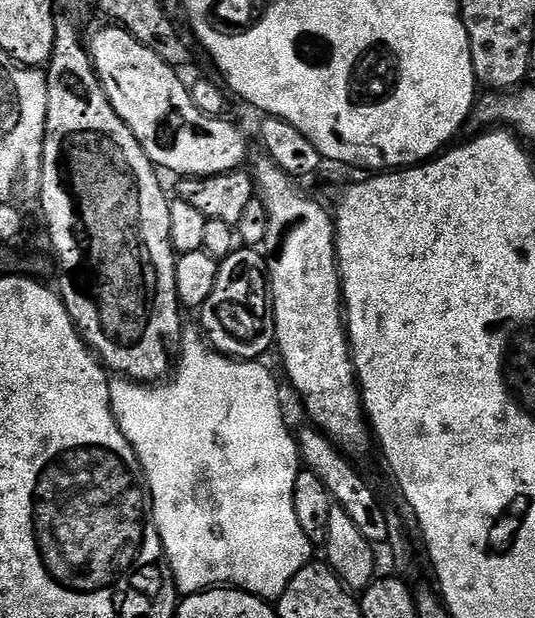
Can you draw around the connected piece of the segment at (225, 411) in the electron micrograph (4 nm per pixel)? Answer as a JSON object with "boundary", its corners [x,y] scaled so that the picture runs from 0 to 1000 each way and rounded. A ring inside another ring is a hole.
{"boundary":[[[372,534],[344,536],[338,561],[331,570],[331,600],[325,608],[327,621],[254,618],[236,612],[209,613],[207,668],[215,673],[219,689],[249,722],[267,756],[275,791],[282,794],[282,840],[293,851],[293,864],[305,879],[305,896],[320,917],[320,934],[327,937],[327,950],[344,966],[411,948],[430,948],[488,971],[520,972],[521,964],[533,961],[533,948],[548,942],[548,929],[555,929],[555,922],[563,922],[572,913],[583,911],[585,882],[578,871],[570,871],[570,858],[563,858],[563,850],[555,846],[555,825],[548,825],[548,786],[563,762],[559,715],[553,701],[544,701],[529,681],[529,660],[521,655],[521,628],[514,623],[514,608],[492,586],[443,583],[437,576],[404,570]]]}

